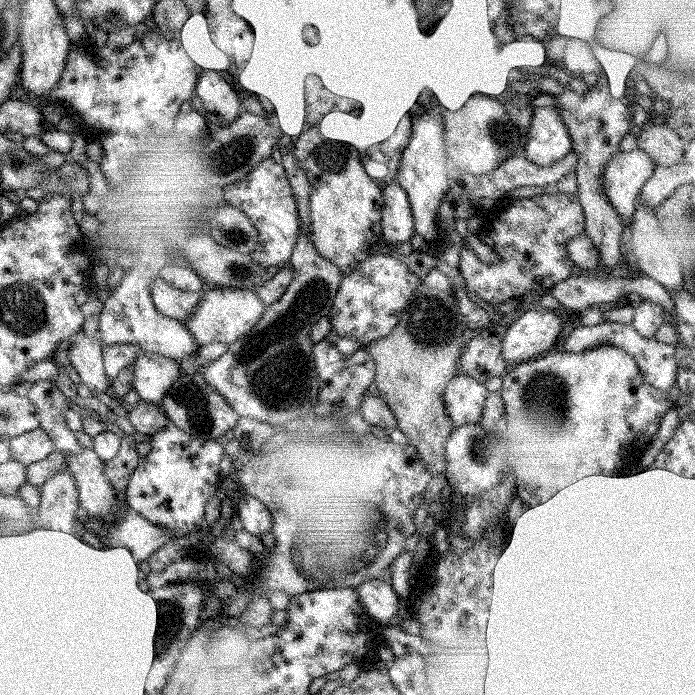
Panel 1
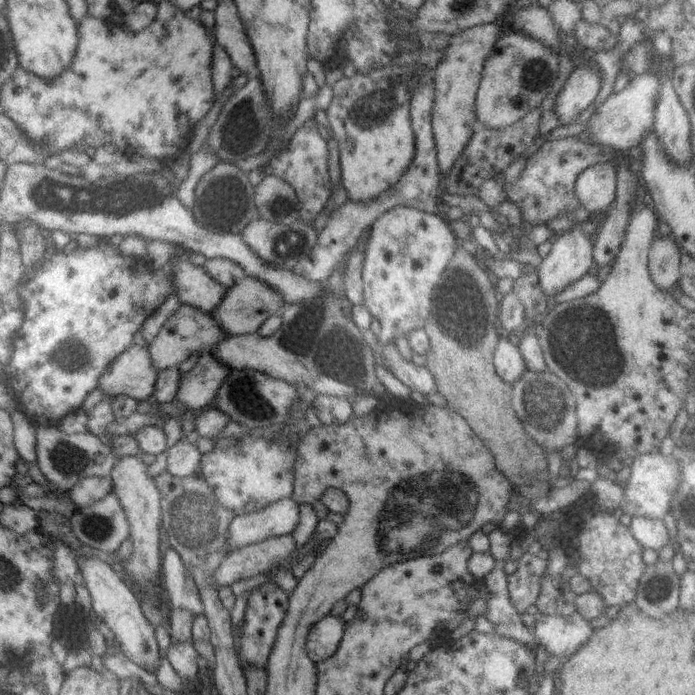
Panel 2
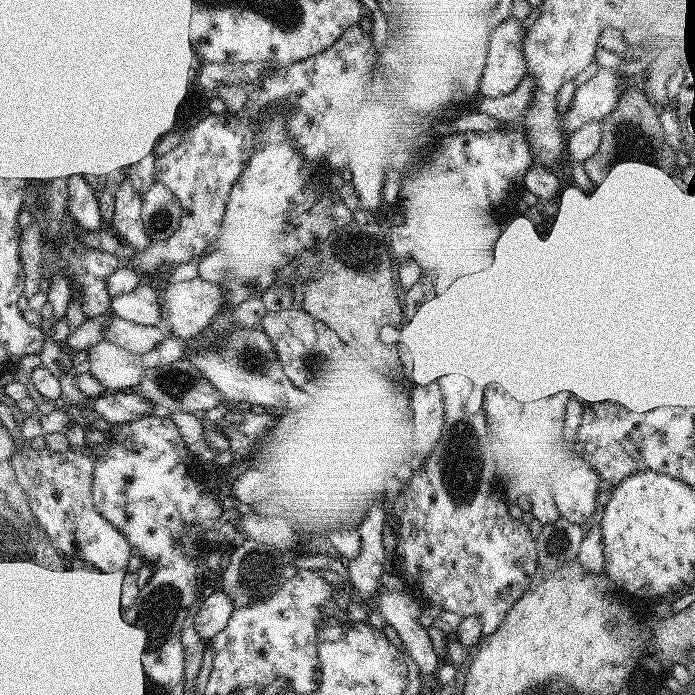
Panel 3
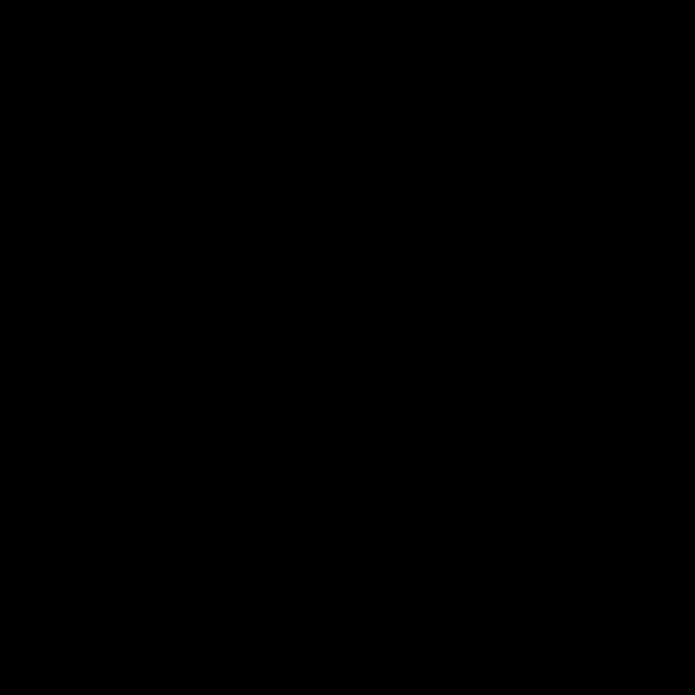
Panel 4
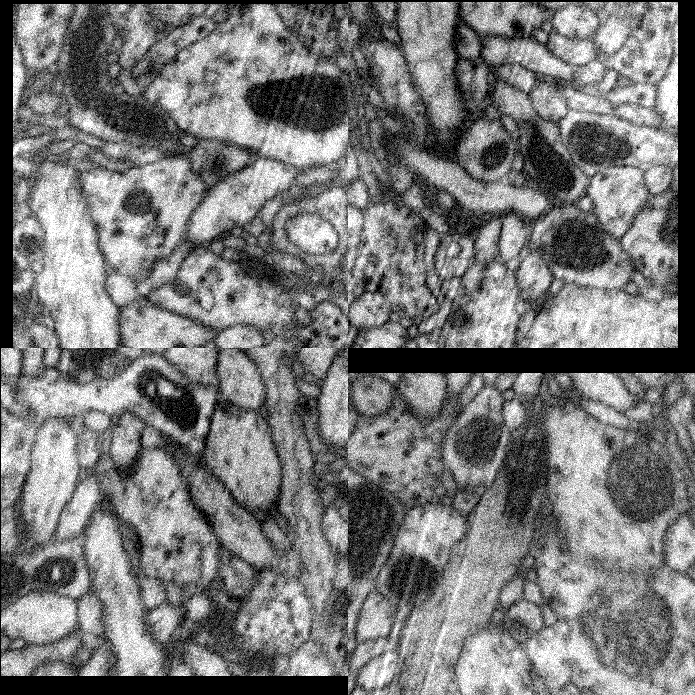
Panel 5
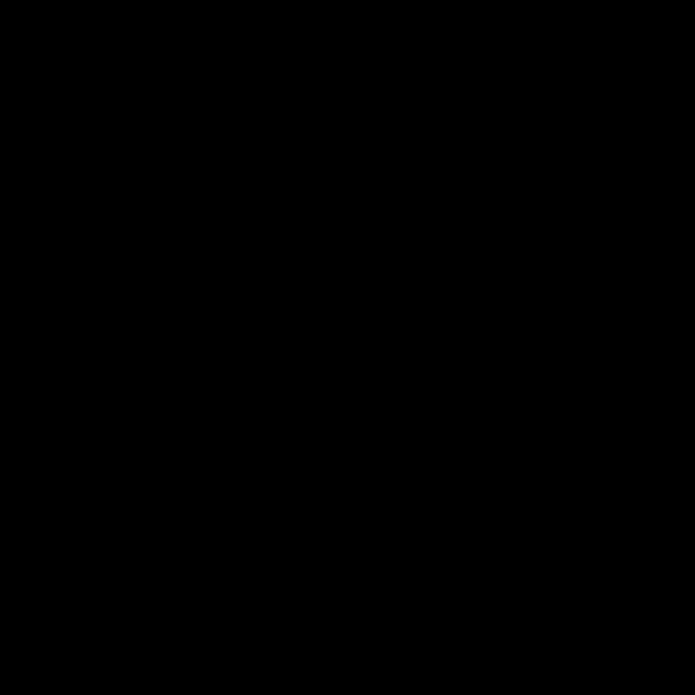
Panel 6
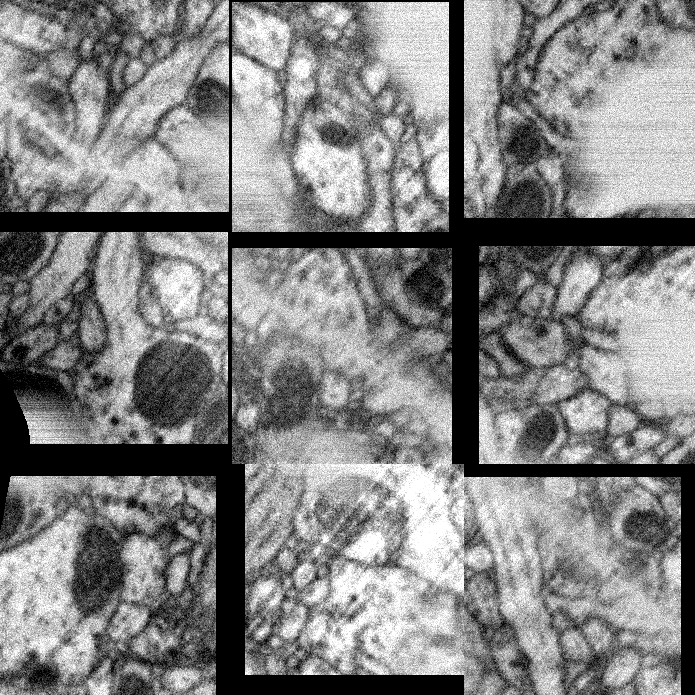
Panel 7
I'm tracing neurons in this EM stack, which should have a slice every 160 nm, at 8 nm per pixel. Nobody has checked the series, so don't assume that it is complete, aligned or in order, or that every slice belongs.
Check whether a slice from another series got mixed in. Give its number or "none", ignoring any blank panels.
none

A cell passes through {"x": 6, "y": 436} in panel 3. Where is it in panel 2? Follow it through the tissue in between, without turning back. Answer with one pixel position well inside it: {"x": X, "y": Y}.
{"x": 90, "y": 489}

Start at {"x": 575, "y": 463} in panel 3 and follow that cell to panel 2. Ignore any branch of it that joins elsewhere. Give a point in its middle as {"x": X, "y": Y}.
{"x": 647, "y": 485}

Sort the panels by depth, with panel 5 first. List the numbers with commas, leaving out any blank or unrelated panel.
5, 7, 2, 1, 3

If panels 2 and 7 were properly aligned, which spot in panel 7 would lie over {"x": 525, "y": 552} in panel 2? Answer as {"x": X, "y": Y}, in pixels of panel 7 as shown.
{"x": 284, "y": 583}

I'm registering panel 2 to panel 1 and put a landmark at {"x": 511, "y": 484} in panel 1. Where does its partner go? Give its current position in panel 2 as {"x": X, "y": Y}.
{"x": 575, "y": 432}

